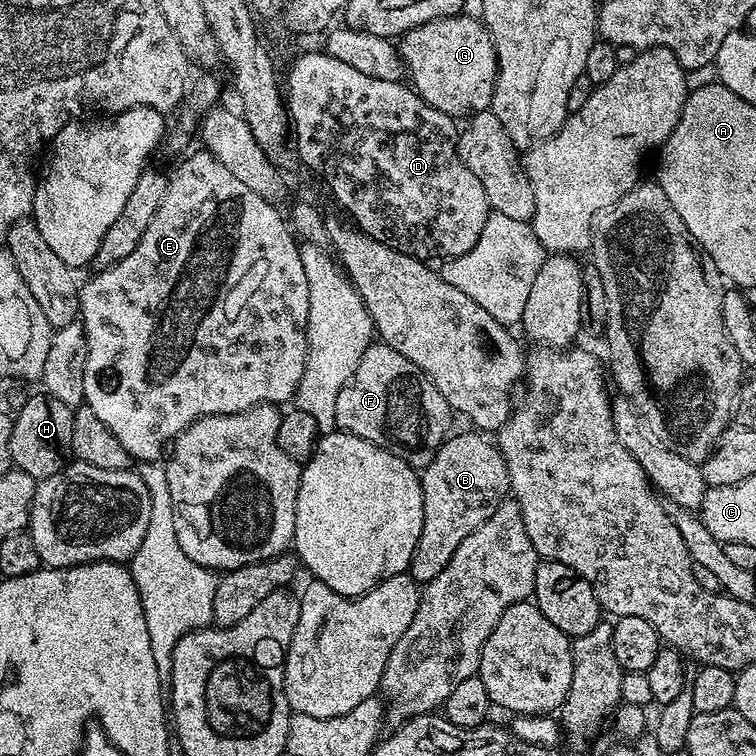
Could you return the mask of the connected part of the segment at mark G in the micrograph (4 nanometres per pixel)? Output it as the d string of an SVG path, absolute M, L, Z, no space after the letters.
M465 14L440 16L429 24L423 24L405 32L399 37L398 51L407 83L416 95L421 96L430 106L434 106L434 110L442 110L447 116L453 118L467 118L473 112L487 112L491 109L492 95L496 85L496 51L492 36L483 19L476 19Z

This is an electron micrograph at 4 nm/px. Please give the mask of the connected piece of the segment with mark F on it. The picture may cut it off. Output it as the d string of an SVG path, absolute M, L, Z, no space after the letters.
M373 342L362 354L362 362L358 362L358 370L348 379L348 384L342 386L338 394L338 402L334 406L334 418L339 431L349 432L358 438L366 438L366 442L374 442L374 446L382 446L390 450L398 458L402 458L411 468L422 470L432 461L437 450L444 445L453 431L452 408L438 394L438 386L410 358L402 358L398 350L394 350L383 342Z

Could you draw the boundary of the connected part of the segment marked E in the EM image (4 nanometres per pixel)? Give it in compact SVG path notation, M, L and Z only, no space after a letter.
M197 150L193 156L186 157L177 166L176 173L171 173L166 194L162 198L154 218L150 218L150 226L146 226L146 234L142 234L142 242L138 242L138 246L134 246L132 253L126 254L126 258L122 258L122 262L118 262L112 268L97 271L95 273L97 276L93 280L86 281L85 284L83 281L82 287L79 289L80 310L78 320L79 323L84 325L84 337L86 338L86 366L82 374L84 404L94 412L94 418L98 418L98 422L102 422L102 426L106 426L106 430L110 430L110 434L114 434L114 438L118 438L118 442L122 442L122 446L126 446L126 450L132 455L133 461L156 460L160 455L163 457L169 445L177 437L183 435L190 425L196 423L197 420L201 420L203 416L229 416L230 414L238 414L251 408L257 408L259 404L284 406L287 400L289 403L295 397L298 386L302 382L302 370L306 366L306 354L308 353L306 326L308 325L308 315L310 314L310 292L306 290L306 273L302 270L300 244L287 219L282 215L282 212L275 208L276 206L273 201L263 200L258 194L254 194L254 190L250 190L250 186L238 182L238 178L234 178L234 174L230 174L230 170L226 170L226 166L222 166L222 162L218 162L218 158L214 158L209 152Z

